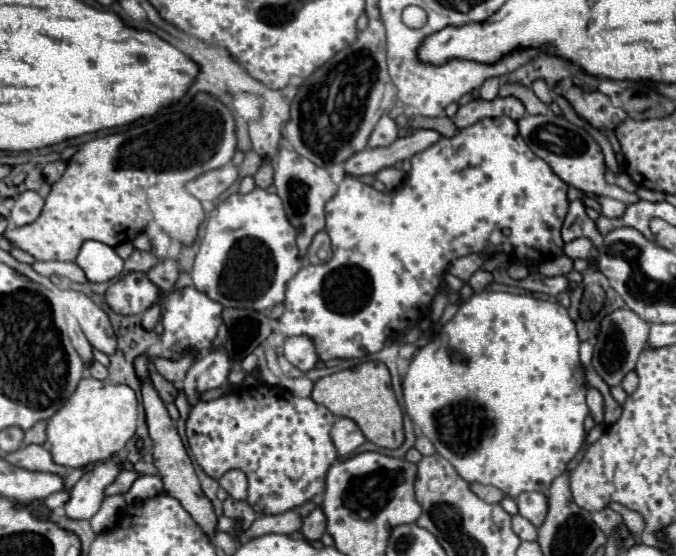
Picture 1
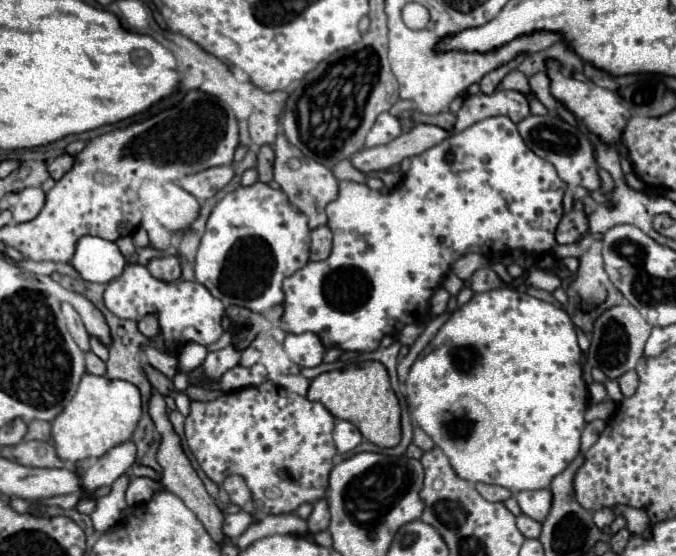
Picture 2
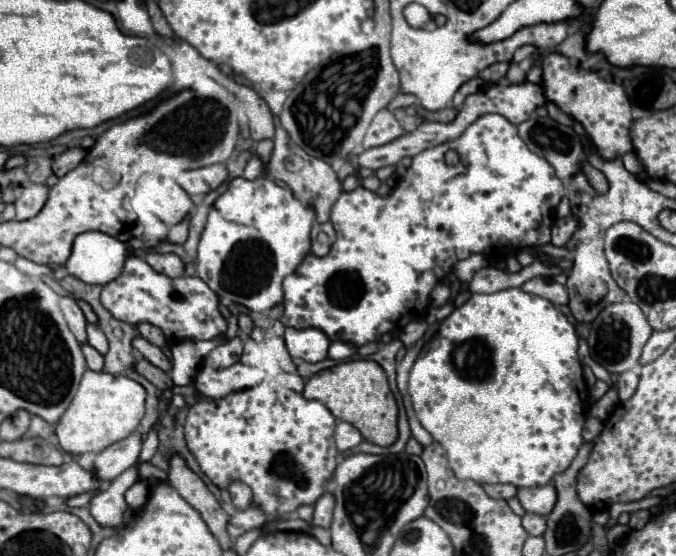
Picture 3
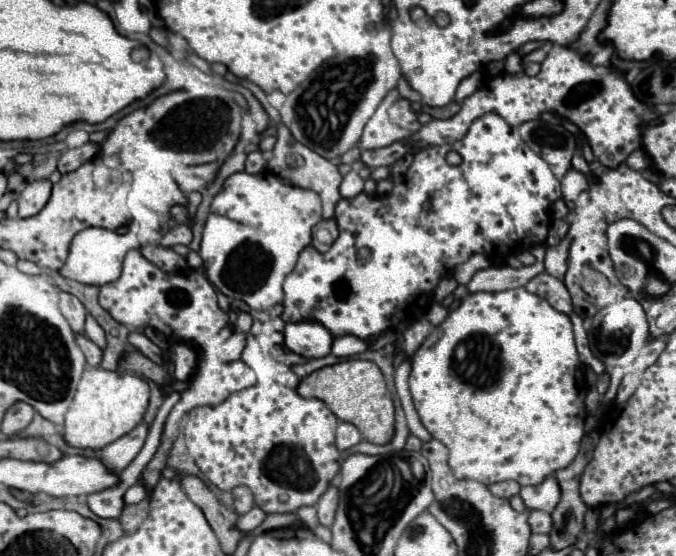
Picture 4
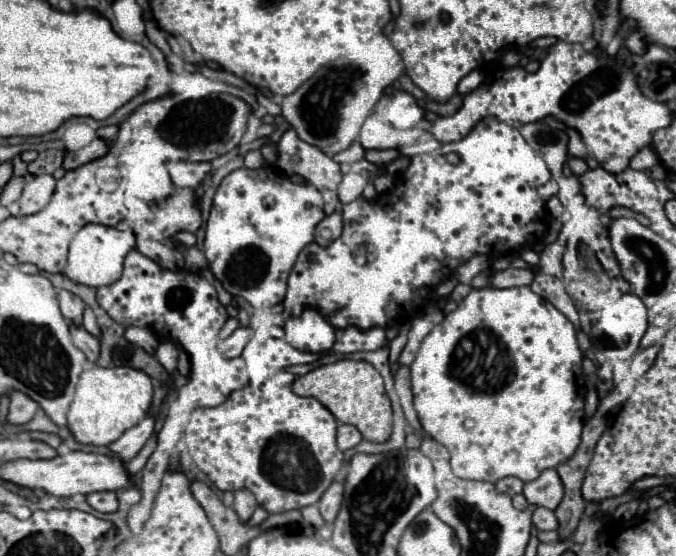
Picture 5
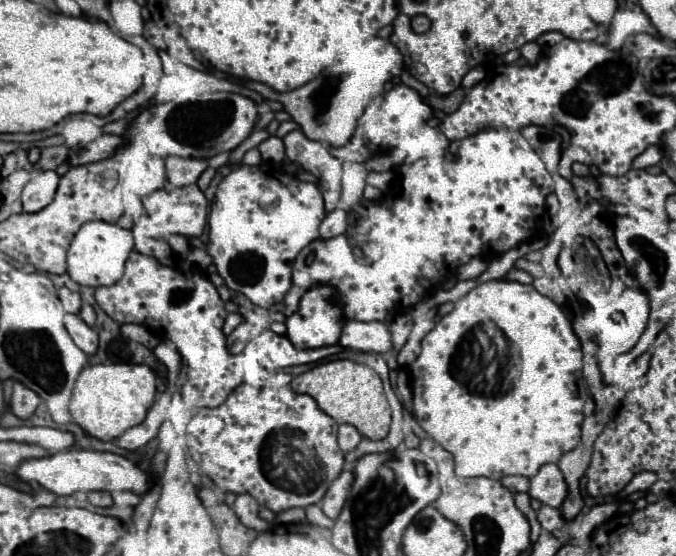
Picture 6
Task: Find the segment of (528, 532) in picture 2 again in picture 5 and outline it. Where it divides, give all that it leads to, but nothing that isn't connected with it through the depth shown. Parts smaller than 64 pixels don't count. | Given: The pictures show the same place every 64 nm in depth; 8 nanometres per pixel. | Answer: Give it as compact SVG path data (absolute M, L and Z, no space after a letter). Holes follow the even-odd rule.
M536 508L532 514L532 522L538 530L556 530L558 528L558 518L548 508Z

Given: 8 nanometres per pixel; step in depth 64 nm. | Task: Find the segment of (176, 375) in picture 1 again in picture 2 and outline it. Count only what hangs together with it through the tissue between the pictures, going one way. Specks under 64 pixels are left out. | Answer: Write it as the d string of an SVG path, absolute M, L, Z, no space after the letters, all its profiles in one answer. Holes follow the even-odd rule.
M144 346L142 348L144 354L146 354L146 360L150 366L154 366L156 370L160 370L162 374L166 374L168 378L172 378L176 374L176 366L178 366L178 360L174 354L166 354L154 346Z

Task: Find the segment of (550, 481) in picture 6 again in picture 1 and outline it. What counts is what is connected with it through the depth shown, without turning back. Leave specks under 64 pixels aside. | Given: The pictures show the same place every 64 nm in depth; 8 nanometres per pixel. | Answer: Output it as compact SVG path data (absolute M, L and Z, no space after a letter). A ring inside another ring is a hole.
M524 492L516 498L518 510L524 518L528 518L534 526L540 526L548 512L548 500L542 492Z

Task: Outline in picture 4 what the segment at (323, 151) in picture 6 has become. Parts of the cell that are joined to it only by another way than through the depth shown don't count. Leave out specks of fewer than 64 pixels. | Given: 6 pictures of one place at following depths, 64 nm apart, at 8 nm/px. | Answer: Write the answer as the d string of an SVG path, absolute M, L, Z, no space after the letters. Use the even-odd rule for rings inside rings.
M278 124L278 130L276 130L276 146L272 150L272 158L268 162L268 166L284 180L290 180L292 184L300 186L300 188L310 188L314 192L320 194L322 198L322 206L324 206L324 212L322 212L322 218L328 220L334 216L334 208L340 200L340 192L338 192L338 186L342 182L342 176L338 172L338 166L332 164L330 160L318 156L318 152L310 152L310 148L306 148L304 144L298 144L294 140L294 136L290 136L290 130L284 126L284 124Z

